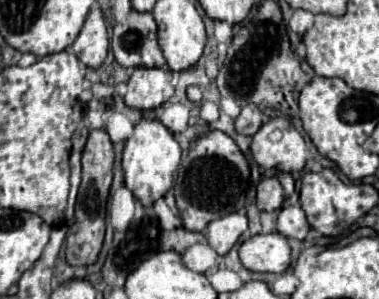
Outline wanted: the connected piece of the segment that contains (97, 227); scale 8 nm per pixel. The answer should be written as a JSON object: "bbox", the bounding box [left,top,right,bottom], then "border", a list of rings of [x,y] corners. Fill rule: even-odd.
{"bbox":[66,128,114,266],"border":[[[104,128],[90,130],[86,148],[82,152],[82,184],[76,200],[76,222],[70,226],[70,238],[66,248],[66,258],[72,266],[94,264],[102,248],[104,230],[106,230],[106,202],[112,184],[112,166],[114,166],[114,144]]]}

